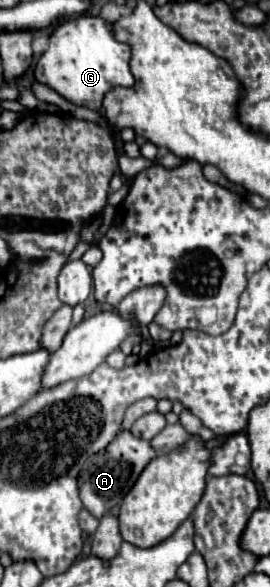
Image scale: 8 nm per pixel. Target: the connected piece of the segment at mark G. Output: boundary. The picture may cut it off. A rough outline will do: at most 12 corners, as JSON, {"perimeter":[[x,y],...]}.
{"perimeter":[[100,16],[64,20],[34,78],[76,106],[132,86],[132,48]]}

